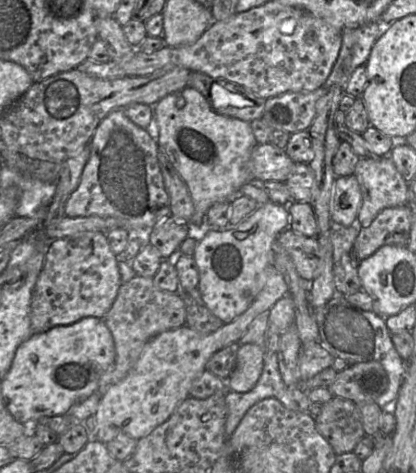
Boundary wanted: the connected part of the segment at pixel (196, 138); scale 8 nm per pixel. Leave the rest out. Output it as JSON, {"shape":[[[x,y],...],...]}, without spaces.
{"shape":[[[192,87],[162,97],[153,105],[153,119],[158,128],[158,147],[164,150],[188,187],[195,210],[190,223],[201,225],[213,203],[229,200],[251,181],[249,158],[258,143],[250,122],[215,111],[209,101]]]}

